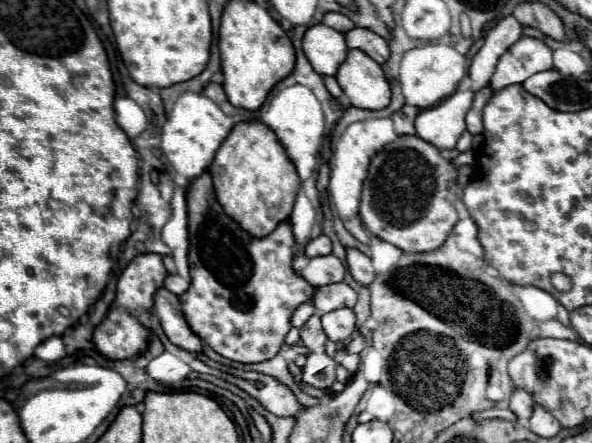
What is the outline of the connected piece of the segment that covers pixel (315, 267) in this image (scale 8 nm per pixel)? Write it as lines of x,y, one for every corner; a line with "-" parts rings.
324,255
324,257
314,257
310,263
300,271
300,275
312,285
312,287
322,287
322,285
332,285
344,281
344,265
338,257
334,255

